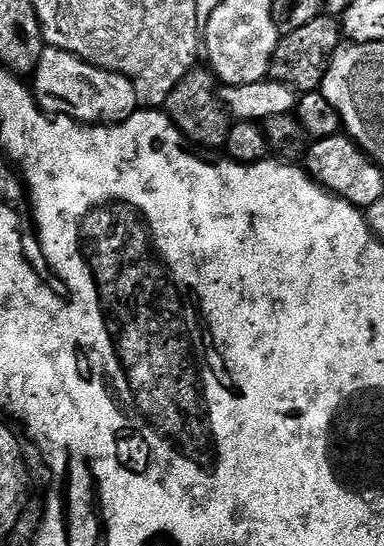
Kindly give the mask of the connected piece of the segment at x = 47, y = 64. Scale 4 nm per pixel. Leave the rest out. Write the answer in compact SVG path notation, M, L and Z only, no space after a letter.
M46 46L31 79L31 90L42 111L50 116L65 115L82 125L122 123L139 110L133 82L117 71L104 71L66 51Z

